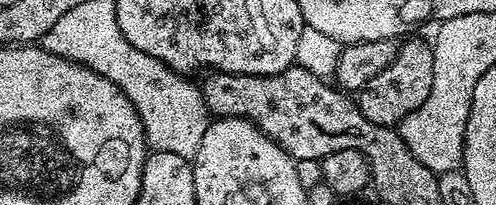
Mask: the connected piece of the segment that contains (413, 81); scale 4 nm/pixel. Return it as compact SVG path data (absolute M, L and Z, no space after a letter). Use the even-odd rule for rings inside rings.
M412 35L396 50L396 57L384 71L378 72L358 93L358 104L362 115L375 125L399 126L410 111L418 111L434 87L434 51L431 44L422 38Z

